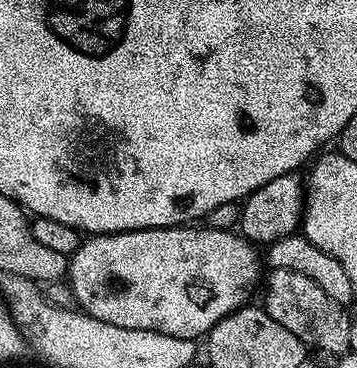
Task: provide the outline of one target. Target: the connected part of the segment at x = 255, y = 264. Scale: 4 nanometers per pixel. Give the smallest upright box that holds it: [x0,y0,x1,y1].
[69,226,260,341]

